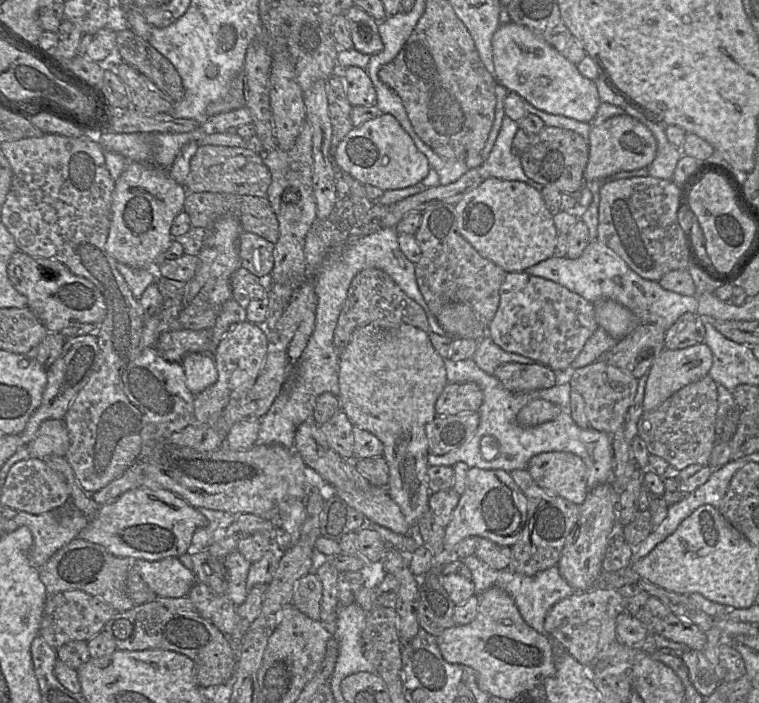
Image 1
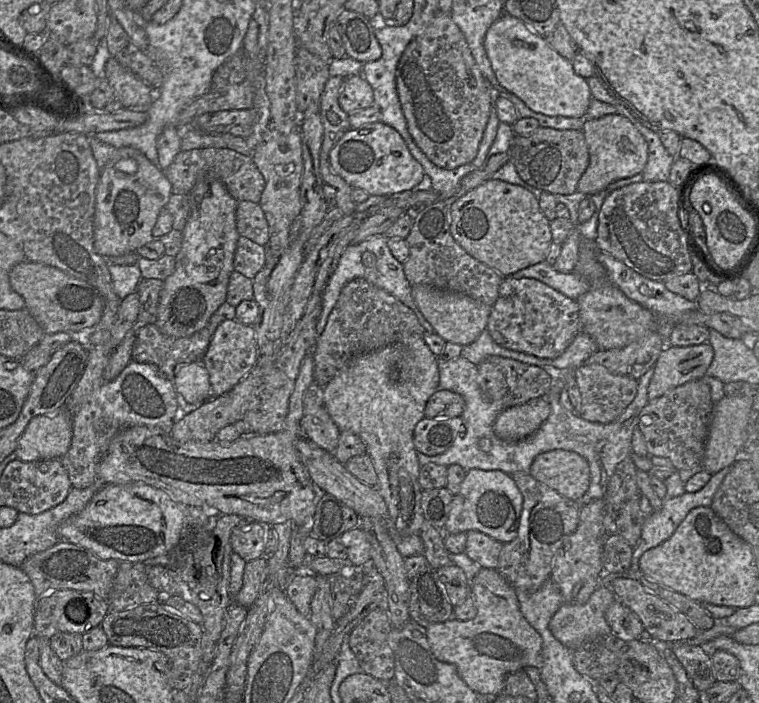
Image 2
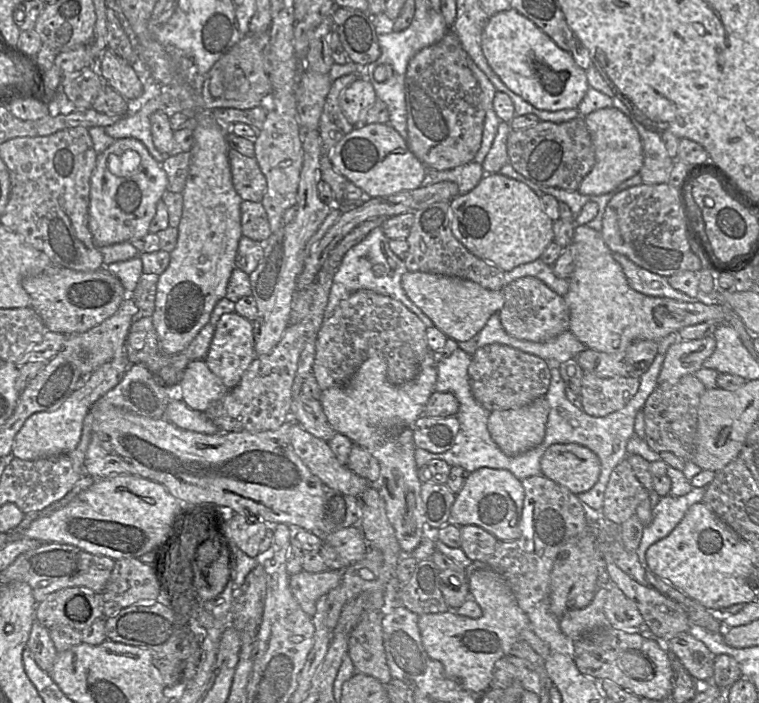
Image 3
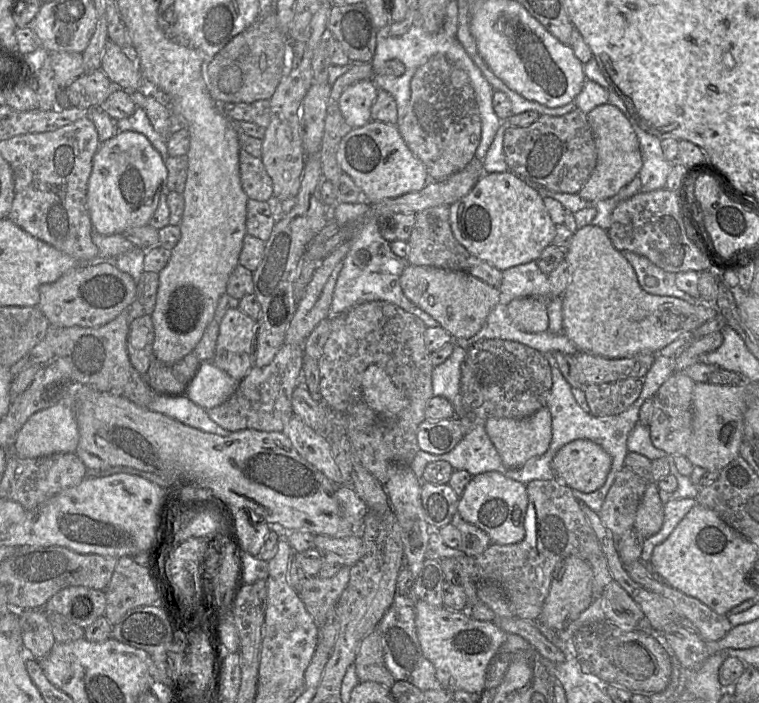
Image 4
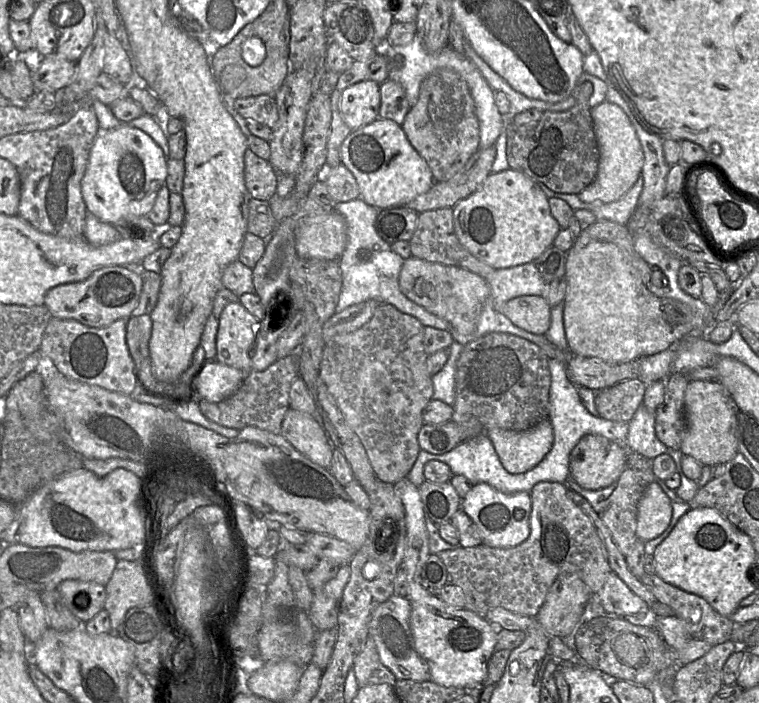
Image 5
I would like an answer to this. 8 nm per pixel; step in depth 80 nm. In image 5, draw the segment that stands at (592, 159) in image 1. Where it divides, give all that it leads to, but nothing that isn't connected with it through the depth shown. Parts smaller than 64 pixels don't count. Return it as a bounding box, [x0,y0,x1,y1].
[577,100,643,203]

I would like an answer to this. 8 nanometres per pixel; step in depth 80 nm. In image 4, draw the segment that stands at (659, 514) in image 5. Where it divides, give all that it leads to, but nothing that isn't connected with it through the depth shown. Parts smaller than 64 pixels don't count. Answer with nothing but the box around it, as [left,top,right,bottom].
[634,483,664,538]

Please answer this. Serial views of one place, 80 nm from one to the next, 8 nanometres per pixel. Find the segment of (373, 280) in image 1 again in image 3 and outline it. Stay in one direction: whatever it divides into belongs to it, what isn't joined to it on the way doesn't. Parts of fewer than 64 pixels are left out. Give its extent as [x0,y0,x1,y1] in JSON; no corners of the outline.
[312,289,431,389]

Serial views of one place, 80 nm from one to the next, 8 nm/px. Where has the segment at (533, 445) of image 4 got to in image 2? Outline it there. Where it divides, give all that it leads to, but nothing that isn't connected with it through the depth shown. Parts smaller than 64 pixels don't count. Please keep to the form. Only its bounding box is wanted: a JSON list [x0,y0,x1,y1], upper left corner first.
[494,397,551,441]

